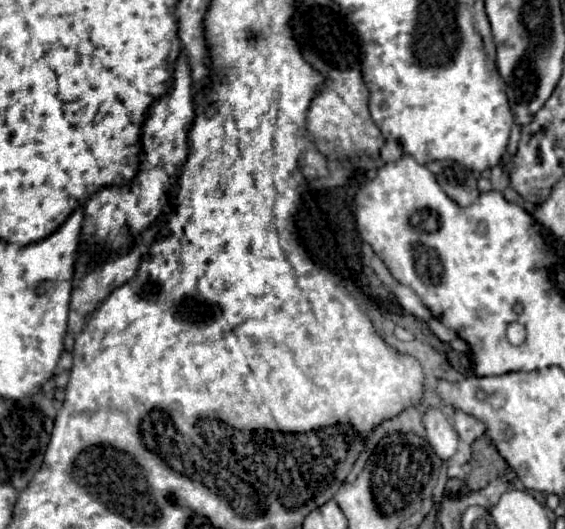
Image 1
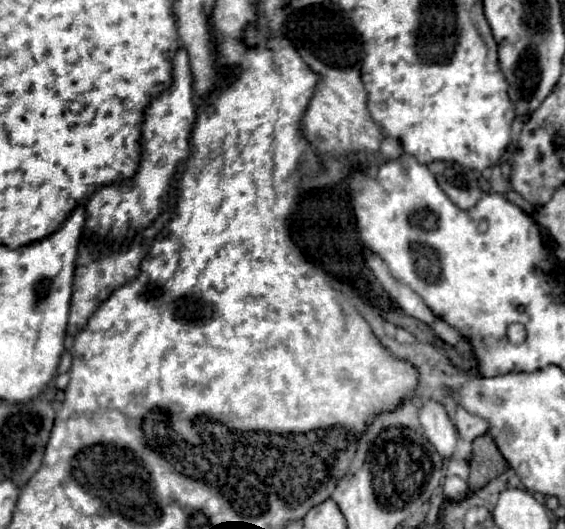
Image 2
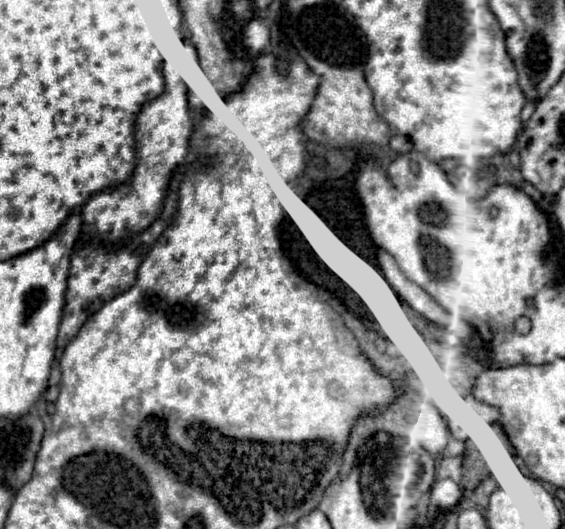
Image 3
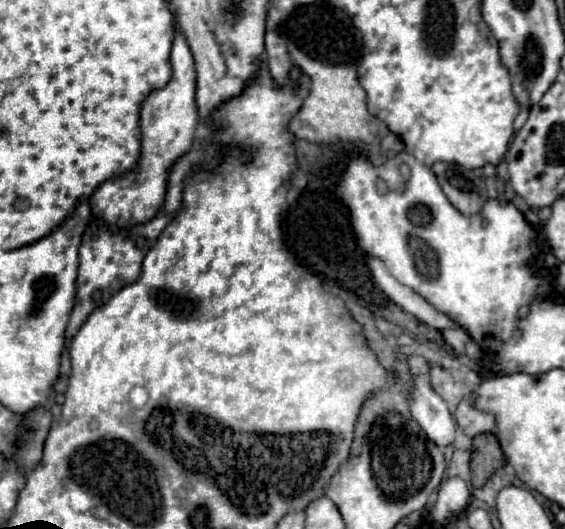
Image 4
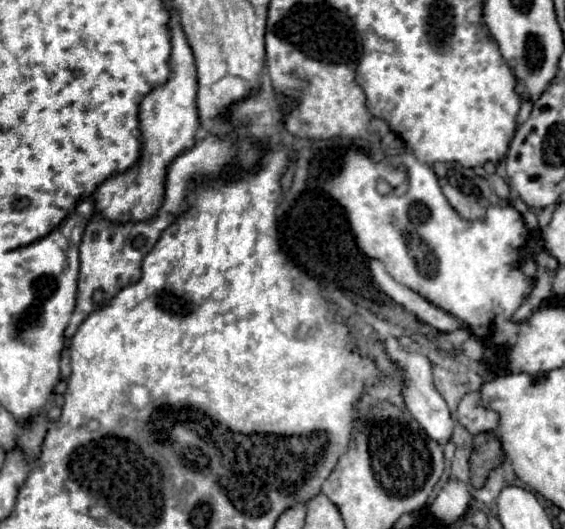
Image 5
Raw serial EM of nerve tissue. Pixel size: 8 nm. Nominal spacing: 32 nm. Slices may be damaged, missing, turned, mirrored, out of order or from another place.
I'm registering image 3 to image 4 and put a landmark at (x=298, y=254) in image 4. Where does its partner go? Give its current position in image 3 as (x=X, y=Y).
(x=291, y=263)

